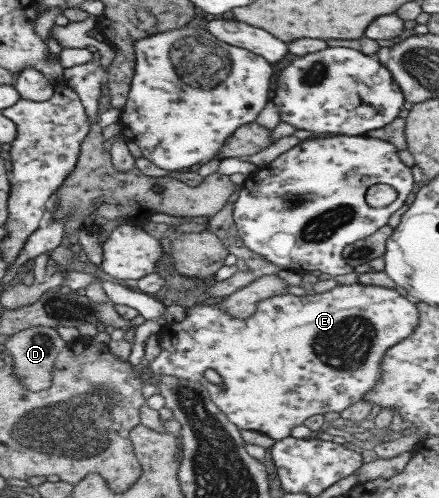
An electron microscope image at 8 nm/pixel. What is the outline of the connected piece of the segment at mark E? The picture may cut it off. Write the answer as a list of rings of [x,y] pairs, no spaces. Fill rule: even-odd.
[[[355,271],[346,273],[346,275],[335,275],[332,278],[338,281],[338,285],[334,289],[307,296],[304,294],[306,287],[300,288],[299,286],[288,284],[288,294],[262,300],[257,304],[256,315],[252,315],[248,319],[238,319],[238,317],[230,316],[230,313],[226,312],[226,309],[221,307],[220,304],[202,306],[199,303],[194,304],[194,308],[190,307],[187,309],[187,315],[180,323],[166,322],[161,329],[159,335],[161,337],[162,353],[150,364],[151,370],[156,375],[173,376],[189,380],[191,383],[203,384],[213,397],[214,403],[223,412],[226,412],[232,423],[242,429],[251,429],[252,431],[264,433],[276,442],[289,438],[292,435],[292,429],[302,425],[310,415],[343,412],[364,399],[367,394],[378,387],[378,381],[382,379],[382,373],[384,373],[381,367],[384,366],[386,354],[398,344],[404,342],[410,334],[414,333],[414,330],[418,327],[418,315],[416,315],[416,307],[410,301],[406,301],[406,297],[400,295],[395,288],[361,284]],[[208,369],[213,369],[220,375],[225,389],[210,383],[204,377]]]

